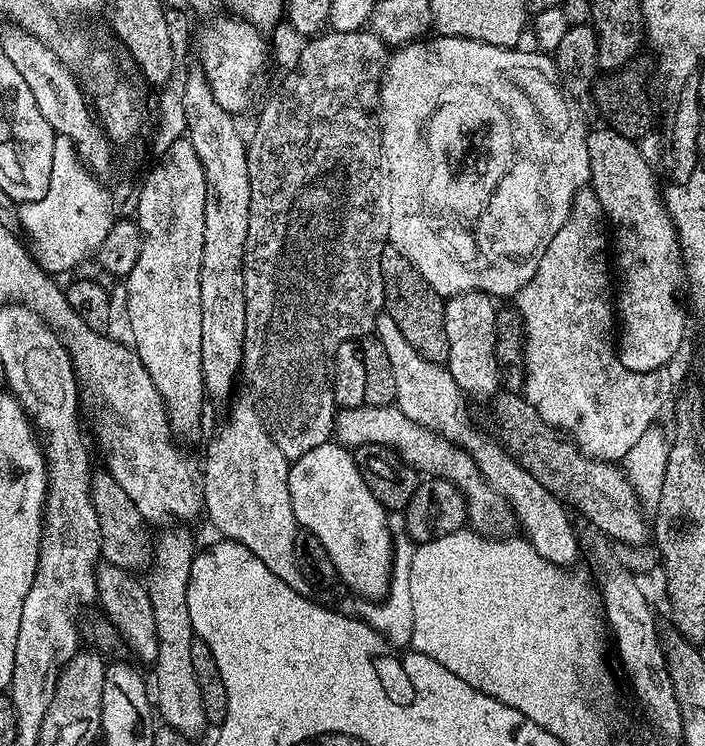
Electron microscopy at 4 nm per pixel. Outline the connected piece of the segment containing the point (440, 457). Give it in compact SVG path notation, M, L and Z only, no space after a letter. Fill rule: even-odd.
M363 403L359 408L341 408L336 414L334 436L339 443L355 450L363 444L377 444L394 450L411 468L425 477L440 477L460 488L467 508L467 523L471 531L481 536L508 538L514 532L514 513L504 499L482 477L472 456L463 448L457 448L445 436L439 436L428 428L418 426L395 406L370 406Z

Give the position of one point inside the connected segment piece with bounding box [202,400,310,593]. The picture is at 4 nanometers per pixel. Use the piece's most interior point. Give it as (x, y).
(247, 498)

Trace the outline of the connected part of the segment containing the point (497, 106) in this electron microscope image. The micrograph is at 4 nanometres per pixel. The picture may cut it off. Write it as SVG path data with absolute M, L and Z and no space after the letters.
M433 35L433 40L429 38L421 38L413 40L411 44L397 47L395 51L387 57L385 68L383 69L379 80L380 98L378 101L379 111L383 117L391 120L392 144L396 147L396 176L389 175L386 180L386 195L388 197L388 213L390 214L390 230L388 238L391 247L397 248L404 257L413 264L418 270L418 274L422 274L422 278L426 278L426 282L437 292L441 298L457 296L463 292L484 292L485 295L493 298L501 298L500 296L515 297L517 292L522 290L522 286L526 286L526 282L530 282L530 278L534 278L534 274L538 270L538 266L542 262L542 254L546 254L546 246L550 246L550 242L554 238L554 234L558 234L558 230L562 230L562 226L568 221L572 215L572 203L576 201L576 195L590 184L590 150L586 150L586 142L590 131L589 125L584 125L584 116L576 109L577 101L569 96L567 92L532 92L532 55L527 56L524 50L513 50L512 48L499 48L493 44L486 42L478 42L477 40L467 40L466 38L458 38L457 36L441 36Z

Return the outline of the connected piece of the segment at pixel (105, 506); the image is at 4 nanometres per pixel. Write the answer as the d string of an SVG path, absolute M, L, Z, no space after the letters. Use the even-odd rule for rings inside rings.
M106 470L93 471L90 476L92 489L92 505L98 514L100 523L100 555L103 563L113 564L133 574L147 569L154 551L154 540L144 533L146 522L142 514L138 514L138 506L130 502L126 490L114 482L114 478Z

